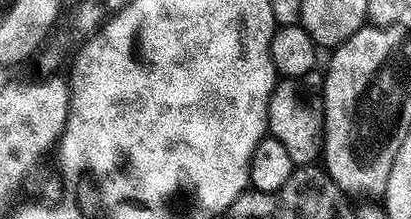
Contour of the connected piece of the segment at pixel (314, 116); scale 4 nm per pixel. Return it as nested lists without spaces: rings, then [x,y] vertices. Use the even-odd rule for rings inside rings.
[[[282,78],[269,98],[268,134],[280,141],[295,165],[313,165],[322,158],[325,145],[325,104],[313,81]]]

